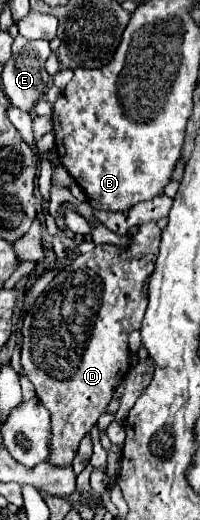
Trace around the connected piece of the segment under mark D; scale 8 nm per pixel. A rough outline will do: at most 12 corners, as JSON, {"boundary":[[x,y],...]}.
{"boundary":[[160,244],[78,254],[24,318],[52,466],[128,372]]}

